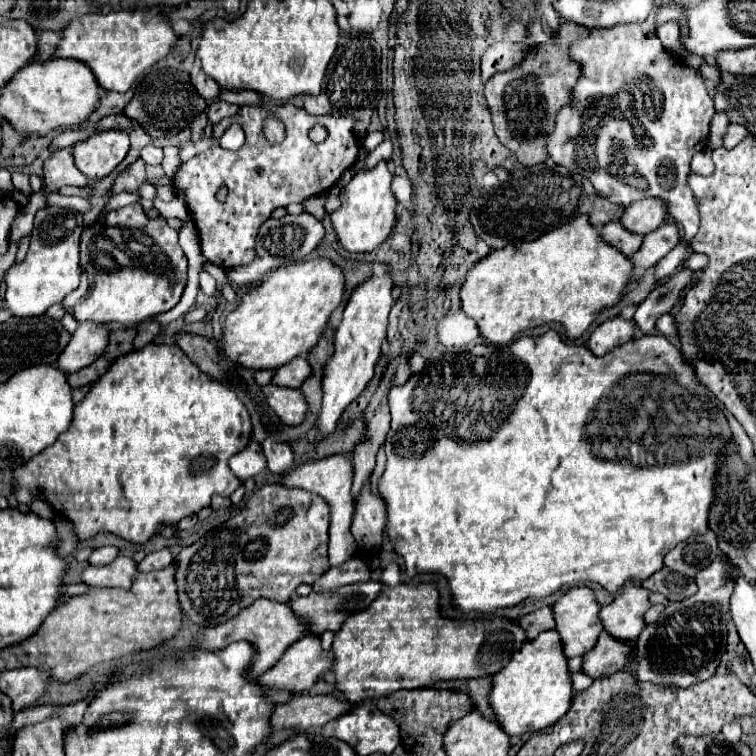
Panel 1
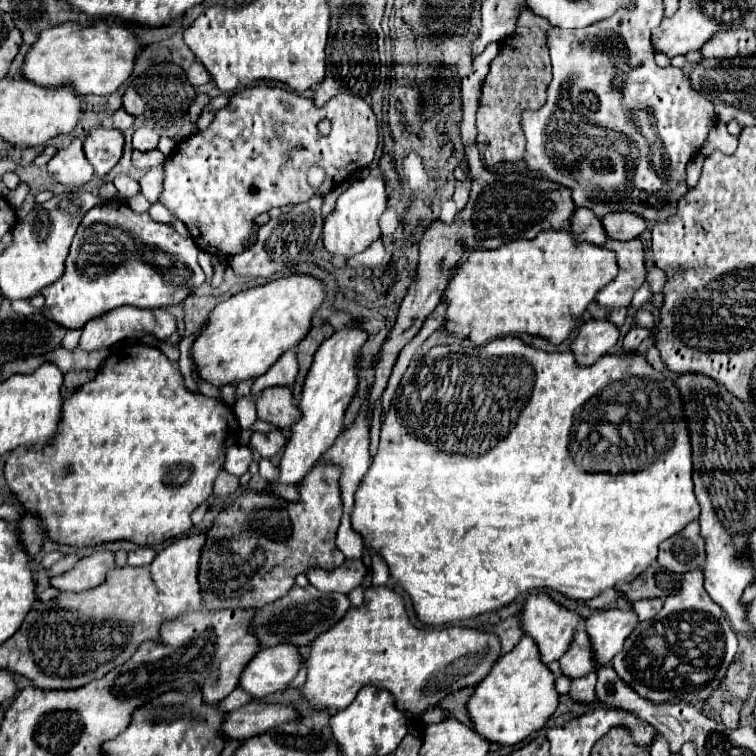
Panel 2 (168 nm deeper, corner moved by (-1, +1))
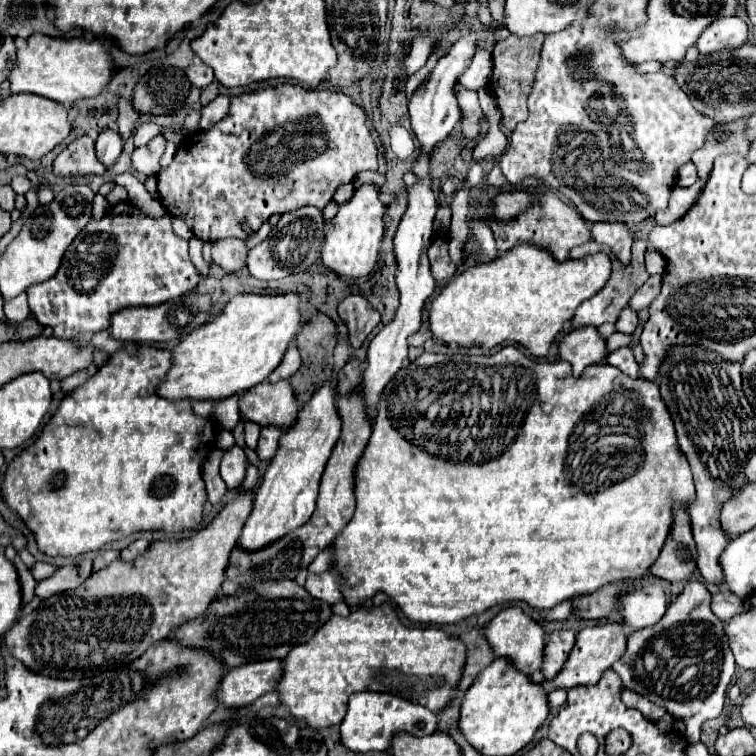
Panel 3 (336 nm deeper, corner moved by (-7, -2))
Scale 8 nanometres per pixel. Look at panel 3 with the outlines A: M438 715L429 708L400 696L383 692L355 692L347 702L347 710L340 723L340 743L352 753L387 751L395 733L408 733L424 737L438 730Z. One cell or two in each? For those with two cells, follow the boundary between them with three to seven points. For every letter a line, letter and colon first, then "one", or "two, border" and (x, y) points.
A: one

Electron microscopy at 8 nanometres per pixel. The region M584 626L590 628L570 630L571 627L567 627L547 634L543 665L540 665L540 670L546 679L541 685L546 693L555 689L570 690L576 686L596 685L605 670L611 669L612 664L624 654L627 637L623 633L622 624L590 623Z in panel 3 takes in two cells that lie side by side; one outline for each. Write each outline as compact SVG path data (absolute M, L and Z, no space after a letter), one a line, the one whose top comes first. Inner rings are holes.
M590 623L584 626L590 626L590 628L584 628L584 630L581 630L580 628L578 628L576 643L574 644L572 651L568 655L568 659L566 660L566 663L564 663L564 666L562 666L560 673L558 673L558 675L555 676L555 678L544 680L541 683L542 688L544 688L546 693L549 693L551 692L551 690L555 690L555 689L570 690L576 686L596 685L596 683L600 681L600 678L602 678L602 674L604 674L605 670L611 669L612 664L614 664L614 662L617 662L618 659L622 656L622 654L624 654L624 651L626 649L626 644L627 644L627 637L623 633L622 624Z
M571 627L550 632L546 637L543 653L543 665L540 670L546 680L555 678L566 663L568 655L576 643L577 630Z

